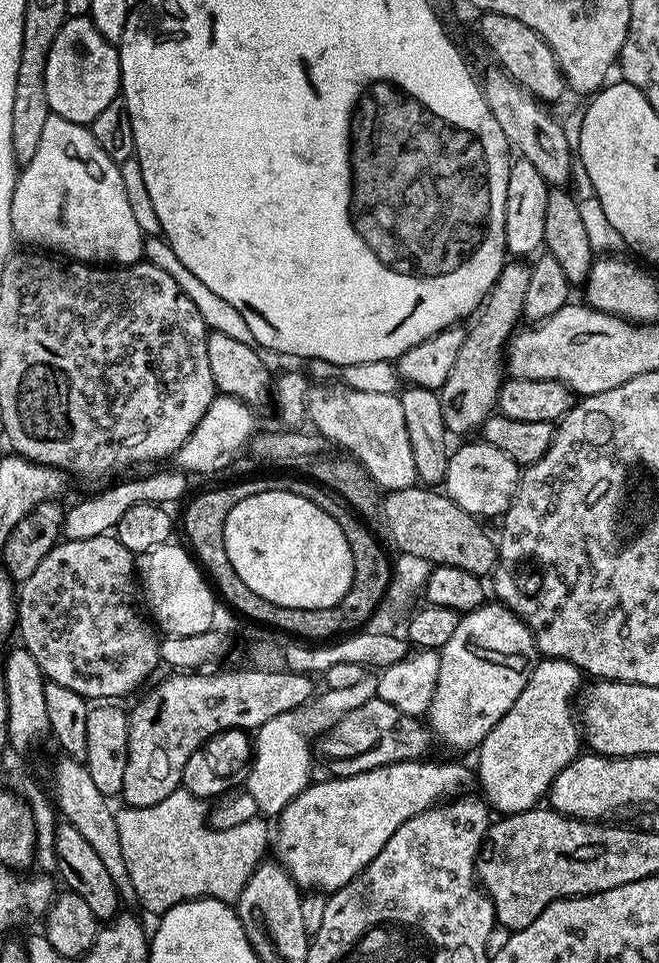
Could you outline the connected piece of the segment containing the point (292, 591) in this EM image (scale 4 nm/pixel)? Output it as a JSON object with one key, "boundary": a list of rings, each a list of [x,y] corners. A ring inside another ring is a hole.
{"boundary":[[[266,490],[258,494],[250,494],[250,498],[242,498],[230,514],[226,514],[226,554],[230,558],[230,566],[238,570],[238,578],[254,590],[254,594],[262,594],[266,602],[274,602],[278,606],[291,608],[329,608],[334,606],[350,590],[354,578],[354,558],[350,554],[350,546],[346,542],[346,534],[342,534],[342,526],[326,514],[310,498],[302,498],[286,490]]]}

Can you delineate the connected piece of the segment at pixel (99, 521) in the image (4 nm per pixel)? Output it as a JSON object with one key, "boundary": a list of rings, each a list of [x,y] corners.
{"boundary":[[[180,470],[176,472],[154,472],[150,476],[144,476],[141,480],[128,480],[122,484],[116,484],[113,488],[104,488],[93,496],[77,502],[73,508],[69,507],[64,514],[62,525],[62,536],[66,540],[81,540],[82,538],[98,538],[109,535],[115,529],[116,523],[130,510],[130,506],[139,504],[159,504],[161,506],[172,506],[175,500],[183,501],[185,473]]]}

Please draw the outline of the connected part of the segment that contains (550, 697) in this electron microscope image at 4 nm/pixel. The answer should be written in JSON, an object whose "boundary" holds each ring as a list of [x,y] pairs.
{"boundary":[[[541,659],[526,682],[526,690],[518,694],[514,706],[480,743],[480,761],[474,764],[474,771],[478,788],[484,791],[483,799],[495,811],[511,814],[537,807],[547,797],[557,774],[576,759],[582,748],[582,732],[573,704],[582,688],[580,679],[578,666],[565,660]]]}

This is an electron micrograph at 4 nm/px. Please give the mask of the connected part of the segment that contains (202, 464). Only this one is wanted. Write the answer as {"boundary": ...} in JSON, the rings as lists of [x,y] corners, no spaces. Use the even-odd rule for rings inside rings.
{"boundary":[[[217,395],[210,402],[210,410],[202,414],[202,422],[194,426],[190,438],[182,442],[182,446],[176,451],[174,460],[185,473],[191,472],[220,472],[228,468],[240,456],[240,451],[247,449],[257,435],[257,413],[248,405],[233,396]]]}

